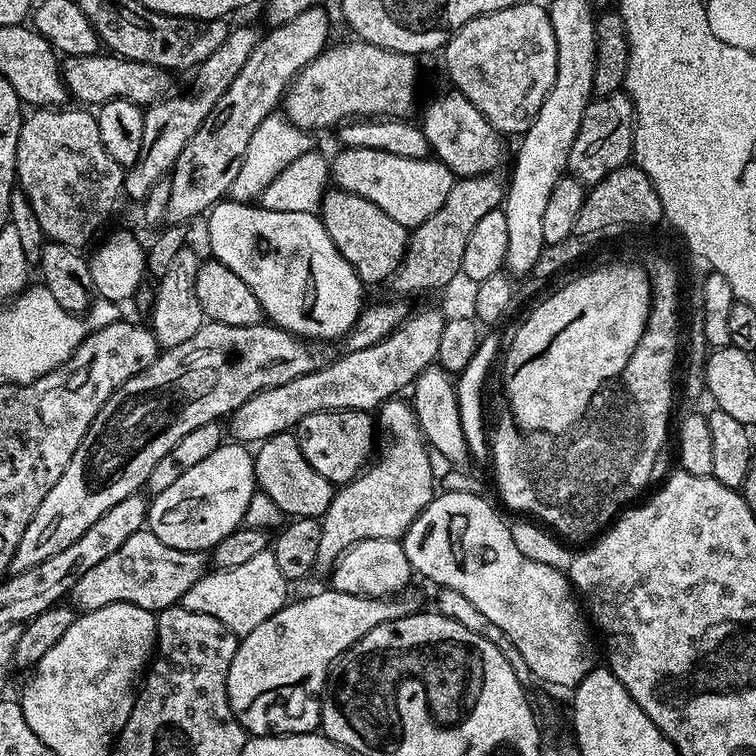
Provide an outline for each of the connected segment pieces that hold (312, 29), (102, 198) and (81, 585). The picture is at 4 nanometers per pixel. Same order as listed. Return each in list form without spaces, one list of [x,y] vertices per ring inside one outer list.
[[[327,7],[302,10],[298,18],[290,22],[269,27],[263,33],[246,66],[242,66],[238,78],[230,82],[230,90],[218,98],[216,108],[202,122],[198,134],[186,142],[186,150],[178,154],[178,162],[172,167],[170,179],[170,206],[166,206],[168,224],[187,225],[195,216],[203,217],[212,205],[220,203],[232,191],[234,178],[242,170],[246,158],[246,146],[254,130],[281,107],[284,93],[292,79],[305,68],[314,57],[329,47],[328,35],[332,32],[332,20]]]
[[[80,106],[68,107],[38,108],[29,111],[29,116],[27,113],[21,119],[16,151],[16,179],[19,191],[24,192],[30,206],[34,206],[38,226],[42,226],[45,237],[53,244],[65,244],[80,250],[103,226],[104,219],[115,210],[116,199],[121,199],[124,191],[126,168],[125,165],[114,162],[110,154],[106,154],[95,115]]]
[[[141,530],[130,534],[110,558],[102,558],[98,566],[86,570],[86,574],[74,582],[70,600],[81,613],[102,610],[102,606],[111,604],[133,604],[157,613],[163,608],[179,605],[186,592],[204,577],[209,568],[210,560],[205,553],[174,550],[174,546],[166,546],[162,538]]]

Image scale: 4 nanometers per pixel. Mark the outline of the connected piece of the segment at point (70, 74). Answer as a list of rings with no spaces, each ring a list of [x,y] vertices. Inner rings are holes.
[[[111,54],[65,56],[60,66],[60,74],[64,77],[64,86],[69,97],[84,106],[99,106],[107,100],[129,100],[141,106],[151,106],[156,101],[165,99],[170,92],[169,73],[165,69]]]

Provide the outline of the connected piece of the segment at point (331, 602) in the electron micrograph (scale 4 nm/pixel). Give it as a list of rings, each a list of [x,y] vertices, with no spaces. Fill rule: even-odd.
[[[327,590],[316,592],[305,600],[288,602],[260,626],[251,630],[236,645],[234,662],[230,662],[228,697],[230,706],[249,737],[293,736],[315,732],[320,728],[320,702],[328,683],[328,673],[340,653],[354,646],[374,626],[397,620],[417,611],[418,604],[405,598],[370,598]]]

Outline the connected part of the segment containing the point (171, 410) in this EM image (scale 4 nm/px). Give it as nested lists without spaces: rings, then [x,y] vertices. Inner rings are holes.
[[[206,322],[202,326],[202,330],[198,330],[198,334],[194,334],[194,338],[182,342],[182,346],[163,349],[154,363],[146,366],[146,370],[134,374],[134,378],[127,380],[121,388],[114,390],[114,394],[110,394],[106,406],[102,406],[102,410],[98,410],[98,418],[94,418],[90,430],[86,430],[86,438],[82,438],[78,450],[74,450],[74,458],[70,458],[70,466],[66,466],[62,478],[58,478],[58,482],[54,482],[50,494],[46,494],[46,498],[42,498],[42,506],[38,506],[38,510],[34,510],[34,518],[30,518],[30,526],[26,526],[12,555],[12,561],[8,563],[8,572],[13,574],[22,570],[30,570],[30,566],[38,566],[38,562],[46,562],[46,558],[58,554],[58,550],[66,550],[66,546],[78,542],[78,538],[82,538],[82,534],[86,534],[86,530],[90,530],[90,526],[94,526],[94,522],[98,522],[98,518],[102,518],[102,514],[106,514],[106,510],[110,510],[110,506],[118,506],[118,502],[122,502],[122,498],[130,498],[130,494],[141,491],[147,485],[154,466],[158,466],[158,462],[162,462],[162,458],[166,458],[166,454],[170,454],[170,450],[174,450],[174,446],[178,446],[178,441],[186,438],[186,434],[190,434],[190,430],[198,430],[198,426],[223,421],[231,416],[234,410],[238,410],[238,406],[242,406],[242,402],[254,398],[254,394],[258,394],[263,388],[282,386],[286,382],[294,382],[294,378],[302,378],[302,374],[317,372],[330,360],[330,356],[324,353],[324,348],[323,343],[309,342],[292,332],[276,327],[271,322],[261,322],[254,326],[226,326]]]

